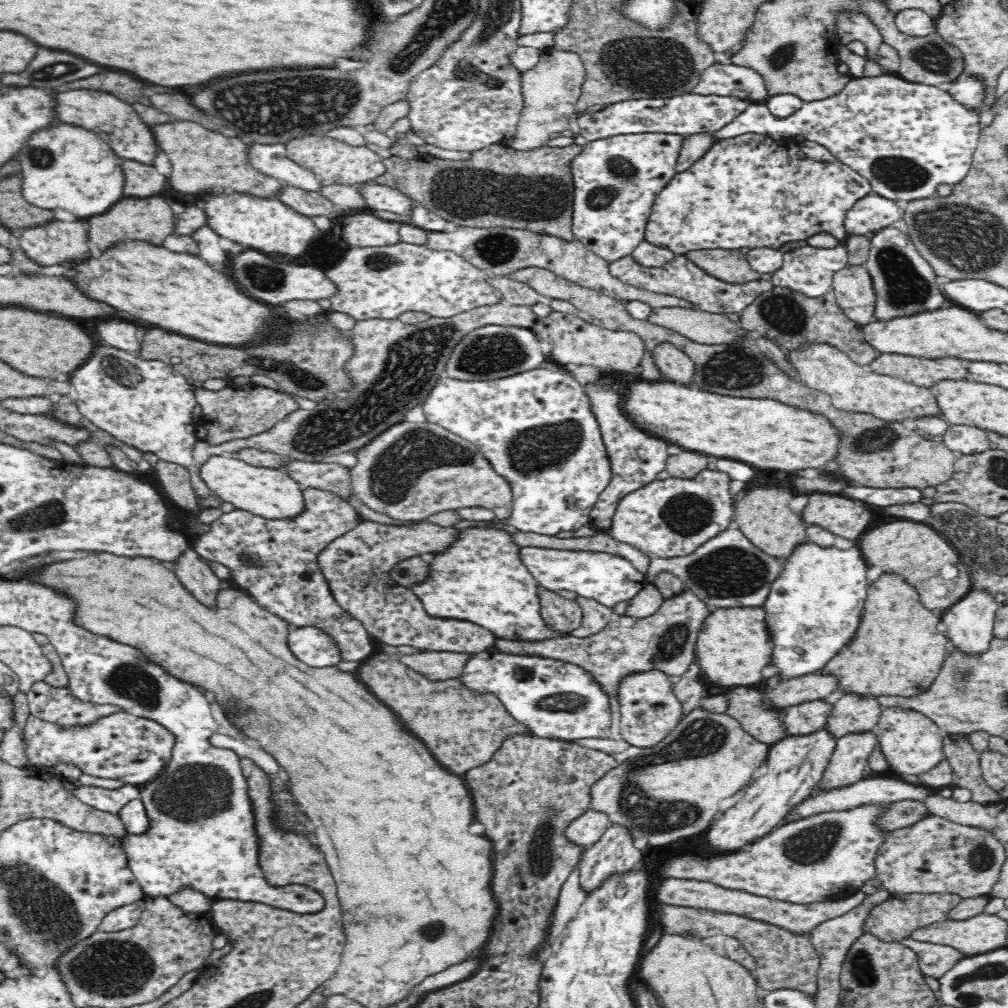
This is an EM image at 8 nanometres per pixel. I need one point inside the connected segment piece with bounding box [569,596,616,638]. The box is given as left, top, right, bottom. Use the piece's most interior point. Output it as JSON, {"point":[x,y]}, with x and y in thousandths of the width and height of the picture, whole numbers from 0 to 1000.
{"point":[591,612]}

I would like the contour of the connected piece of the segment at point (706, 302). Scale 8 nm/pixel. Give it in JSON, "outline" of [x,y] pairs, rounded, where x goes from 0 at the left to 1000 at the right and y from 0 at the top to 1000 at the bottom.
{"outline":[[[627,253],[618,254],[609,260],[604,261],[604,268],[607,274],[613,276],[618,282],[627,283],[651,292],[669,294],[680,297],[691,304],[692,308],[708,312],[724,312],[735,310],[749,296],[761,288],[766,288],[766,280],[762,278],[750,278],[739,282],[726,282],[716,280],[712,276],[706,275],[692,263],[685,259],[681,253],[670,253],[665,260],[655,266],[642,266],[631,260]]]}

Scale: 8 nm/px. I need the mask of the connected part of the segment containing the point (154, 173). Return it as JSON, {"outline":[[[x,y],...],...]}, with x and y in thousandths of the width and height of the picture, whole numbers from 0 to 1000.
{"outline":[[[123,159],[121,167],[125,175],[125,183],[123,183],[125,194],[145,196],[145,194],[155,194],[163,188],[163,175],[153,165]]]}

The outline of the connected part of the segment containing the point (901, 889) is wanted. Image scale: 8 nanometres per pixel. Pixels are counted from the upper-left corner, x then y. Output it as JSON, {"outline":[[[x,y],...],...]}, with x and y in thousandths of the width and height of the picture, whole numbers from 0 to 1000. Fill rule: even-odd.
{"outline":[[[921,809],[911,815],[878,827],[867,854],[869,871],[880,888],[891,887],[948,887],[952,891],[981,889],[992,869],[998,851],[996,838],[984,824],[972,820],[956,819],[939,812]]]}

